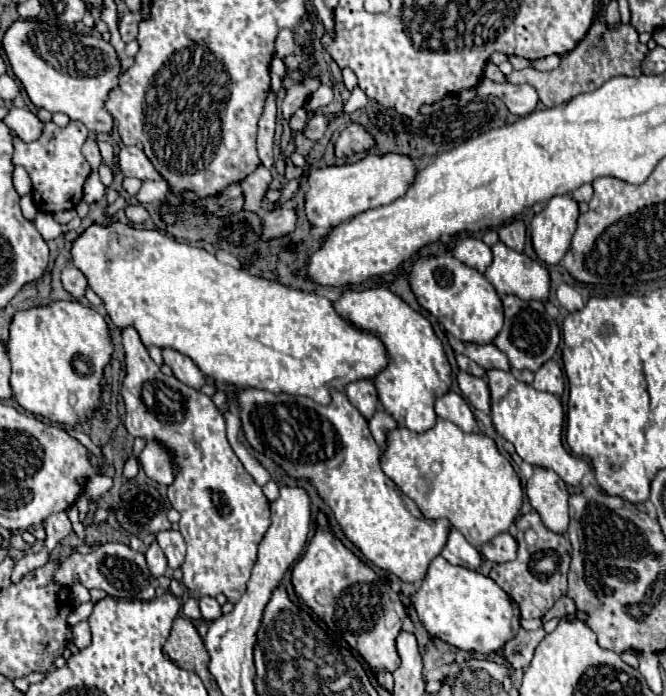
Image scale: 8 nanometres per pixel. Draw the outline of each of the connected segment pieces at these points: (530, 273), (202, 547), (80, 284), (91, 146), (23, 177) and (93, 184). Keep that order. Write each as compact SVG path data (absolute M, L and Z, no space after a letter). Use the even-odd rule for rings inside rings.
M502 241L492 247L492 255L492 265L486 269L484 277L498 293L516 295L520 299L548 299L550 277L544 265L506 247Z
M126 329L122 333L122 345L126 353L126 377L122 381L122 397L126 405L124 425L132 437L162 443L176 467L174 483L168 487L168 499L180 513L180 533L188 545L186 559L182 563L182 583L196 597L216 597L218 593L224 593L236 603L246 593L246 583L256 563L258 543L270 527L270 501L232 451L226 439L226 419L214 401L208 395L180 383L176 377L166 377L150 359L134 329Z
M66 265L64 267L64 271L62 271L62 285L64 285L64 289L72 297L84 299L84 293L86 293L88 283L86 283L86 277L76 267L72 267L72 265Z
M88 137L86 143L82 145L82 155L86 157L86 161L92 165L92 169L98 169L98 165L102 163L102 157L100 157L100 149L98 149L98 143Z
M14 167L14 187L16 187L16 191L20 195L30 193L32 185L30 185L30 177L28 177L28 173L26 173L24 167Z
M94 171L94 173L88 177L88 181L84 183L84 201L86 201L86 203L100 201L100 199L104 199L104 193L106 193L106 187L104 187L104 183L100 181L98 173Z

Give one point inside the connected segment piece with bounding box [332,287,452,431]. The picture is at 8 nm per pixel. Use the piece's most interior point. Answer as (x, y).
(418, 371)

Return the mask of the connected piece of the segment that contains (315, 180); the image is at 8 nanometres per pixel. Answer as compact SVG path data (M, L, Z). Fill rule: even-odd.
M386 153L386 155L366 155L364 159L348 165L320 167L308 175L306 191L306 215L310 223L318 229L334 229L344 221L350 221L366 209L374 209L394 199L402 197L408 191L408 185L416 179L420 161L410 155Z

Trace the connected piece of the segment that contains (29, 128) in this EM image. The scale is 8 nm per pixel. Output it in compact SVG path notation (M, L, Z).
M12 107L4 117L4 123L24 141L34 141L42 133L42 121L26 107Z

